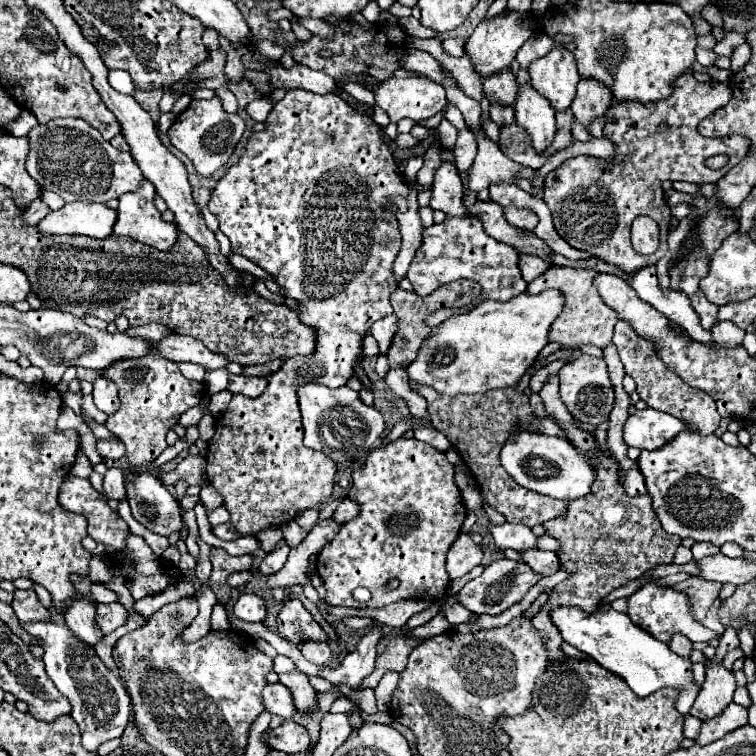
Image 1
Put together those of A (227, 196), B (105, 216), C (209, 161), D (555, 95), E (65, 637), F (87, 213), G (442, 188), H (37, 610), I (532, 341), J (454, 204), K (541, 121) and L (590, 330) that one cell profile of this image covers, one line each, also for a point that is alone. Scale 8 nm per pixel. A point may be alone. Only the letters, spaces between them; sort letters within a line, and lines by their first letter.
A
B F
C
D
E
G J
H
I
K
L

